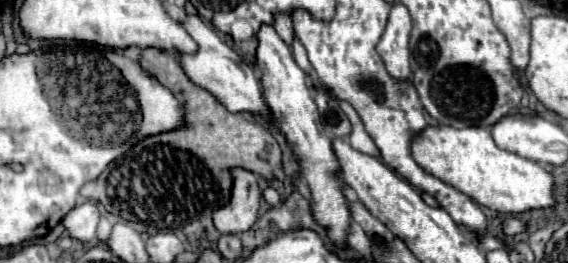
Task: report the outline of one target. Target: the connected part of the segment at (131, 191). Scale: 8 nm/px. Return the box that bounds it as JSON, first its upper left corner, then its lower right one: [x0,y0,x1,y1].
[80,49,282,231]

